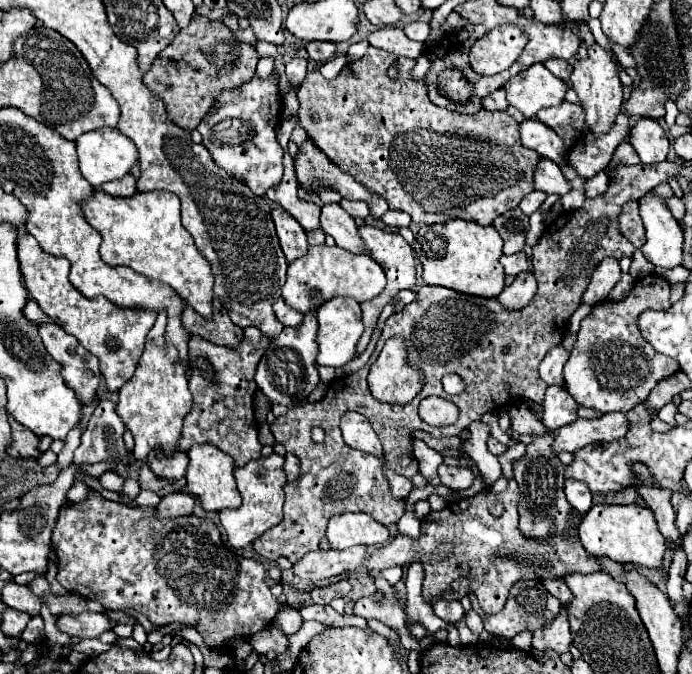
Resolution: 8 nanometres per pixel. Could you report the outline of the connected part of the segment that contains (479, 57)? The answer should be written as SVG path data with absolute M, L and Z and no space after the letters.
M499 25L471 47L471 67L481 75L501 73L517 61L525 45L527 35L521 29Z

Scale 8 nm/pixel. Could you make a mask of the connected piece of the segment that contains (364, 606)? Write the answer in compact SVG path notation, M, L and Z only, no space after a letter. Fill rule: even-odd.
M377 577L375 579L375 593L369 597L363 597L355 603L353 607L353 615L357 617L365 617L369 619L377 619L381 623L385 623L387 627L391 627L393 631L398 632L401 644L408 650L421 651L419 641L414 639L407 627L405 627L405 601L401 601L397 597L397 591L391 583L387 583L385 579ZM375 595L379 595L379 599L375 599Z

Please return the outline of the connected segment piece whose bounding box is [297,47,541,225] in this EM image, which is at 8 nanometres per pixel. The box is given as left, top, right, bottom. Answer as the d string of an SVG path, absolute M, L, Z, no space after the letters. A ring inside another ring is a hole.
M369 47L367 53L355 61L355 63L347 63L341 73L335 77L335 79L325 79L319 69L315 71L309 71L305 81L301 83L299 87L299 101L301 101L301 109L299 109L299 121L301 121L301 127L307 131L307 135L317 143L317 147L343 171L343 173L349 173L353 179L357 179L363 187L367 187L369 191L381 195L391 209L399 209L399 211L405 211L411 215L411 219L415 223L423 223L423 225L433 225L433 223L445 223L449 219L467 219L467 221L475 221L479 225L491 225L499 215L503 215L505 211L509 209L515 209L519 205L519 201L535 191L535 185L533 185L533 173L537 169L537 163L541 159L541 155L533 149L525 149L521 145L521 135L519 135L519 123L507 113L507 111L485 111L485 109L479 109L477 113L473 115L465 115L465 113L457 113L457 111L449 111L445 107L437 107L431 99L429 99L429 93L427 93L427 83L423 79L415 81L411 79L411 69L415 67L415 59L409 59L409 57L395 57L393 53L387 53L383 49L377 49L377 47ZM397 63L399 65L399 77L397 79L389 79L387 77L387 69L389 65ZM311 115L319 115L319 123L311 123Z

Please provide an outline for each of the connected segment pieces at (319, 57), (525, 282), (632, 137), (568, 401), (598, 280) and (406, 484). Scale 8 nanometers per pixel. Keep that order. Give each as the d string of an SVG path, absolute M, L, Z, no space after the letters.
M311 41L305 45L305 51L307 51L309 59L313 59L317 63L325 63L335 55L335 45L329 45L327 41Z
M523 271L515 277L515 281L501 291L497 297L507 309L523 309L537 291L537 279L533 271Z
M641 119L629 133L629 143L635 147L643 163L659 163L667 159L669 139L655 119Z
M549 387L543 401L543 423L555 431L567 423L573 423L577 419L577 401L569 397L569 391L561 387Z
M609 257L603 259L591 277L587 291L583 293L583 303L593 307L593 305L605 301L619 277L621 277L621 269L619 269L617 259L609 259Z
M387 469L385 471L385 475L387 475L387 479L389 479L389 485L391 485L391 493L395 495L395 497L399 497L399 499L405 499L407 495L409 495L409 491L411 491L411 481L409 479L405 479L405 477L401 477L401 475L395 475L395 473L391 473L391 469Z

